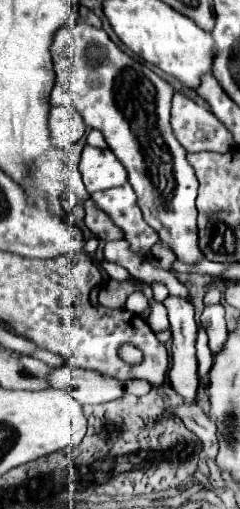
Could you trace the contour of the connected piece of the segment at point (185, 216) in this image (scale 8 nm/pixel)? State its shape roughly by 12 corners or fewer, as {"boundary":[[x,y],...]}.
{"boundary":[[72,24],[86,126],[144,220],[198,262],[198,180],[170,126],[174,88],[104,30]]}

